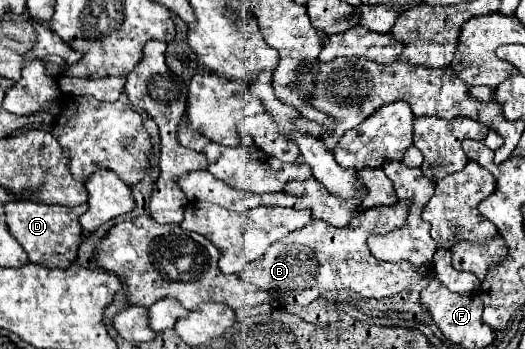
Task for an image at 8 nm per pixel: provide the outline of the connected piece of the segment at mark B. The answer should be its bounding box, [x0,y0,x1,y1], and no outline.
[240,202,434,312]

